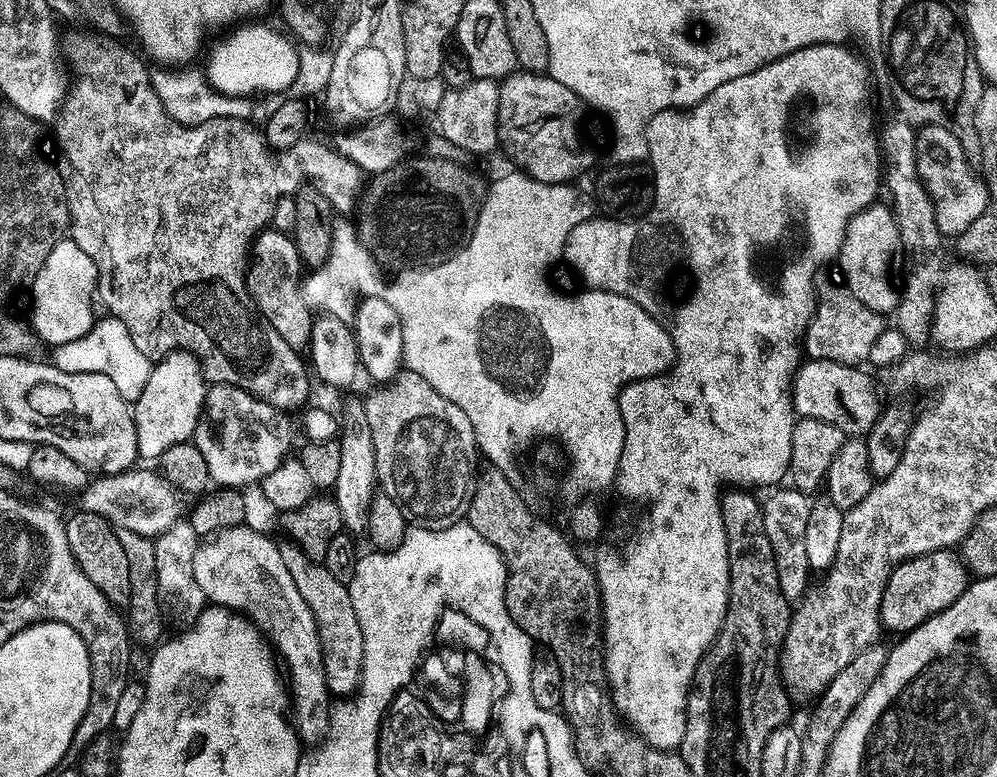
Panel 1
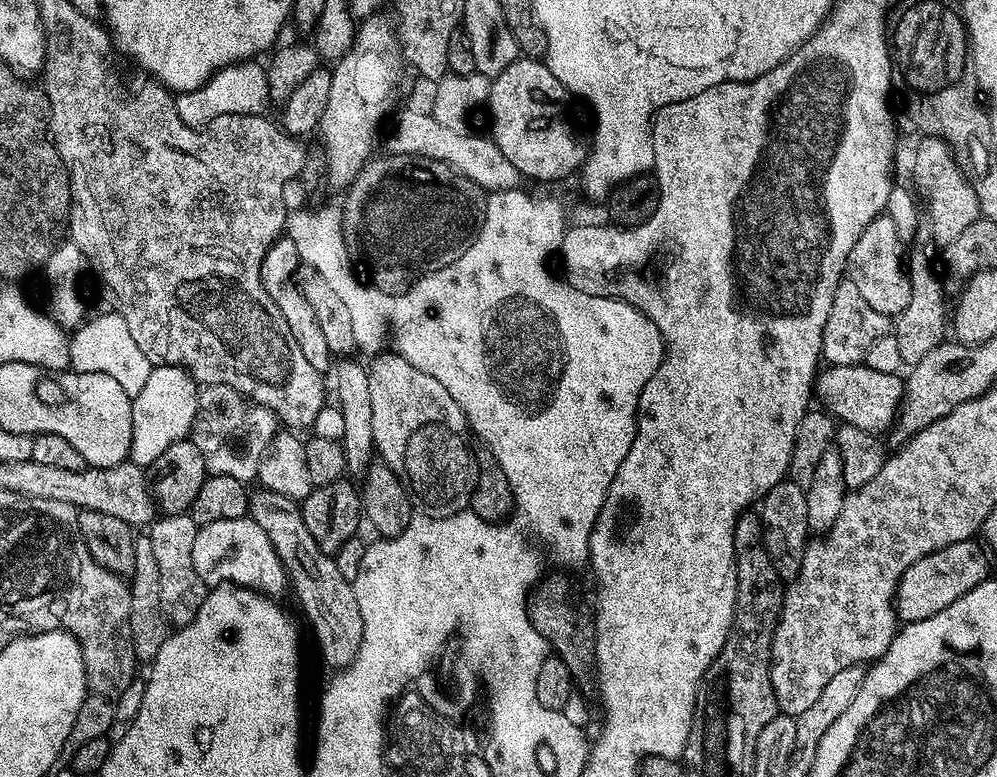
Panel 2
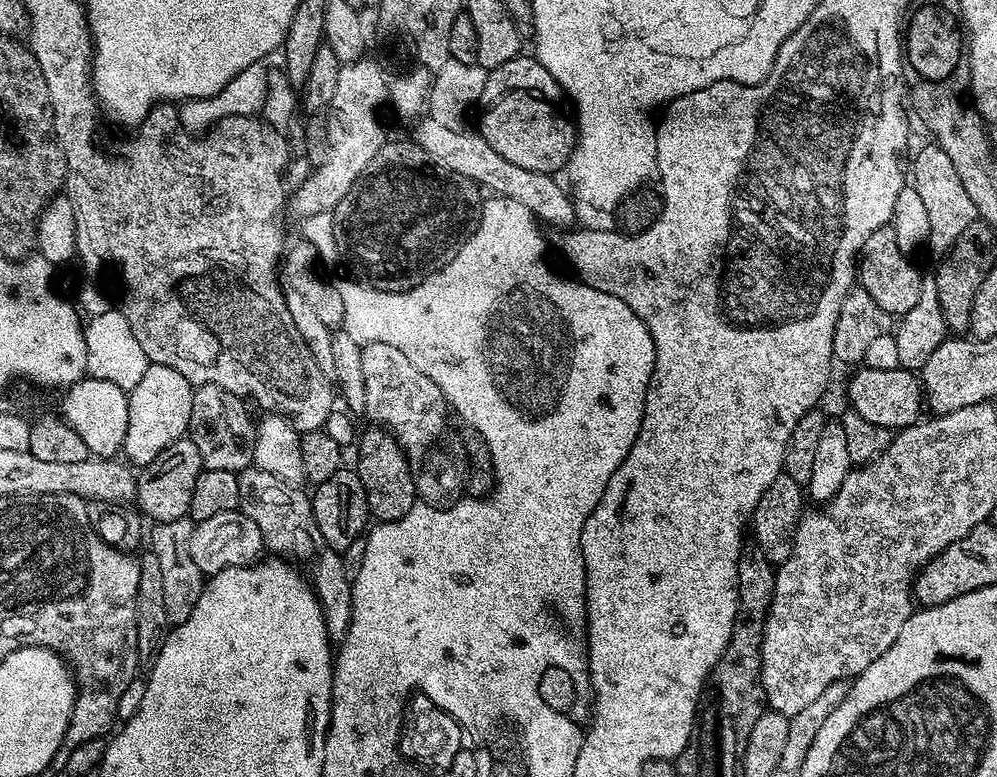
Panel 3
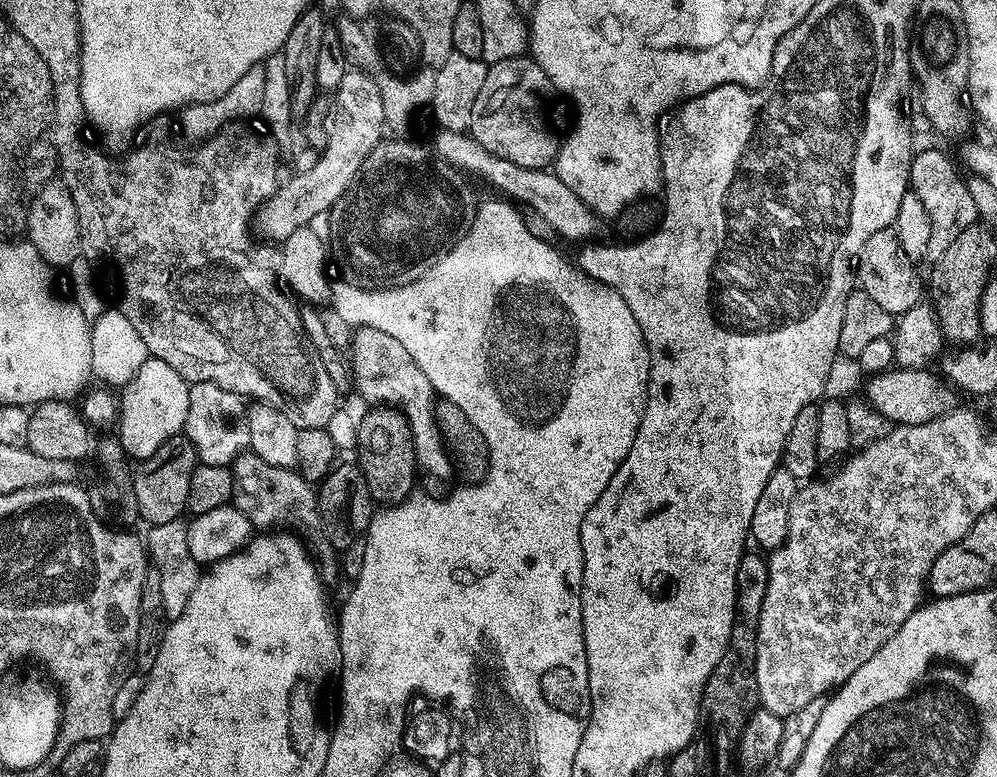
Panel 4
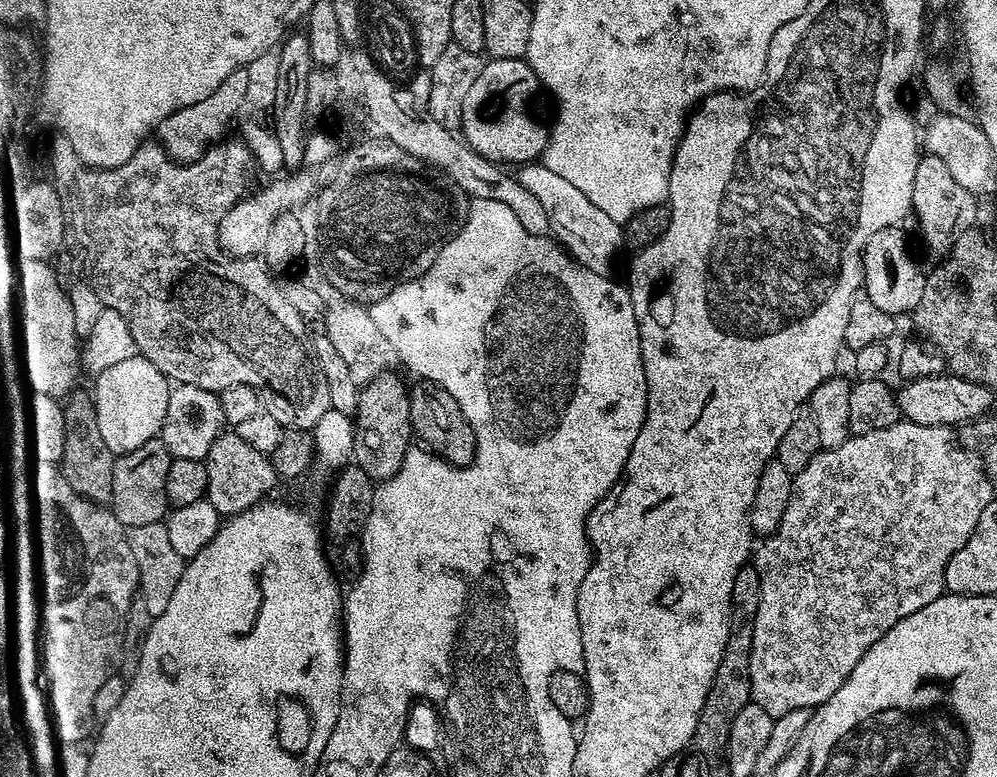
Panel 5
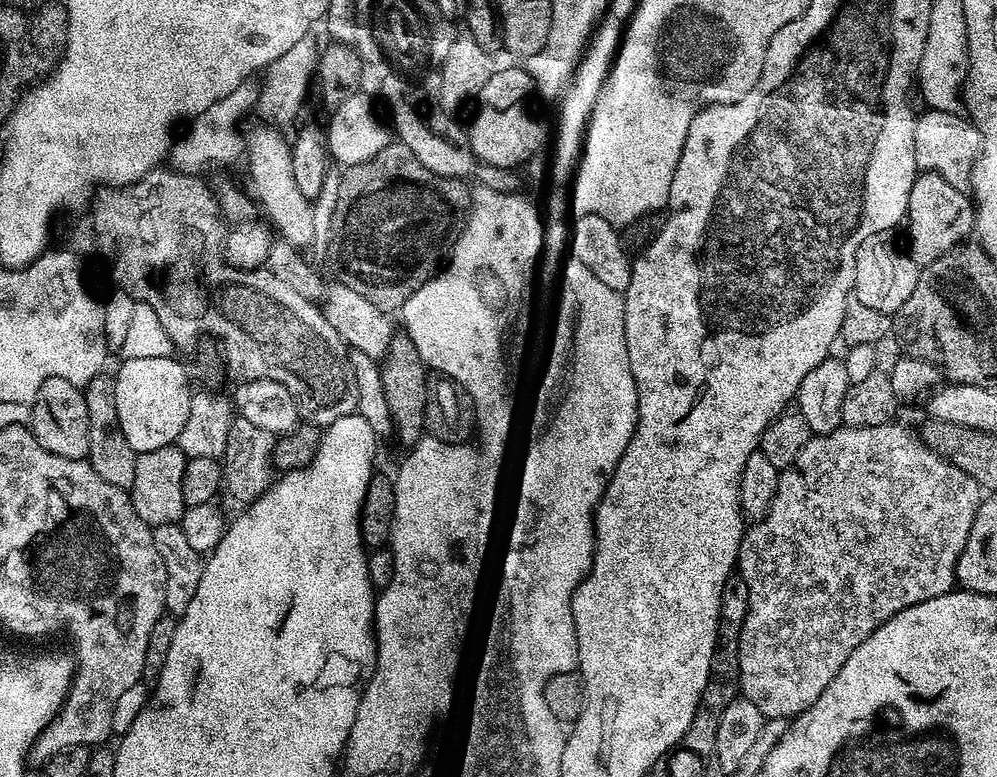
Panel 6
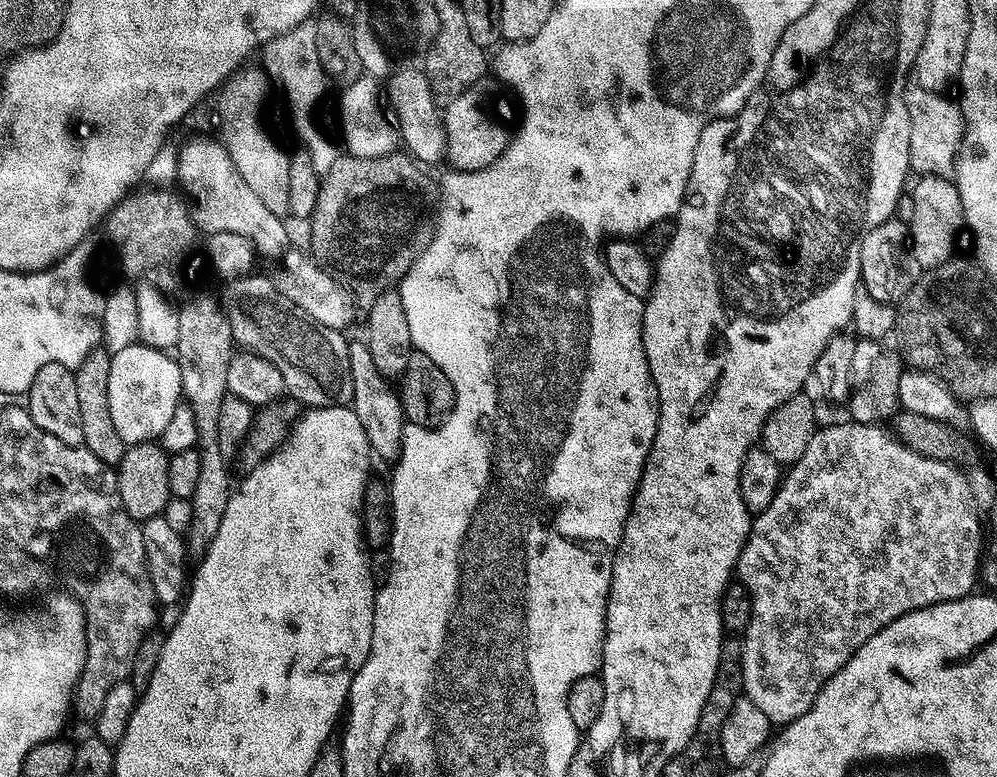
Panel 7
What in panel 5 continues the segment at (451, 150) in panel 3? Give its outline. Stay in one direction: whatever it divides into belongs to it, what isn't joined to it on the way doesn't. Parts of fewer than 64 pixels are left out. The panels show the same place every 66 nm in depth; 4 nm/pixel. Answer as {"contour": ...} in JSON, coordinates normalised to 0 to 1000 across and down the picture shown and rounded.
{"contour":[[[544,208],[524,211],[520,216],[520,230],[524,239],[544,260],[552,283],[553,302],[572,326],[580,340],[587,340],[592,347],[610,355],[618,328],[628,318],[627,295],[608,270],[600,270],[580,239],[576,239],[564,224],[556,224]]]}

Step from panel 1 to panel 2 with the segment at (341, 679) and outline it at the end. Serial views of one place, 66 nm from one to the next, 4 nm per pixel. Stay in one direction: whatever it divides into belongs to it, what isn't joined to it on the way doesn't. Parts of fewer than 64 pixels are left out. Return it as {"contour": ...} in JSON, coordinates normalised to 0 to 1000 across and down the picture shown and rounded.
{"contour":[[[268,631],[258,634],[251,644],[252,668],[267,682],[267,692],[271,692],[285,737],[289,740],[292,761],[297,761],[297,772],[313,807],[313,819],[317,822],[317,834],[326,857],[332,862],[349,860],[355,852],[363,824],[363,785],[359,785],[354,748],[343,744],[336,719],[330,712],[321,709],[319,698],[303,672],[298,645]]]}

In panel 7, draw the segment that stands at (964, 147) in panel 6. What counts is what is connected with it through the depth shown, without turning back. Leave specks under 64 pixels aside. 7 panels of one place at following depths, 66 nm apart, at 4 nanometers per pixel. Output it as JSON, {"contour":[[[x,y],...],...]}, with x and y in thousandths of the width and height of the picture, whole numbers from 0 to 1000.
{"contour":[[[912,111],[907,116],[909,142],[913,147],[914,220],[923,227],[944,227],[955,232],[967,184],[969,161],[962,133],[958,127],[950,129],[949,125],[950,122],[934,118],[922,111]]]}

